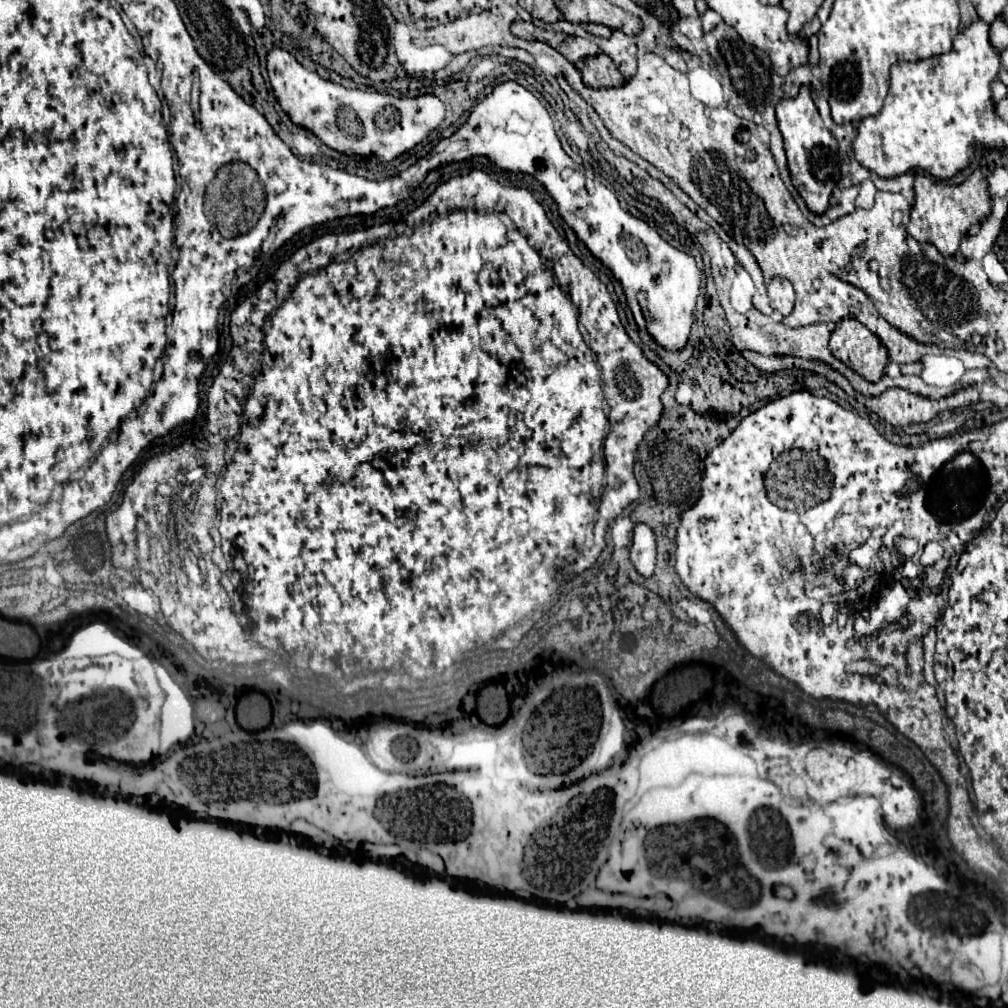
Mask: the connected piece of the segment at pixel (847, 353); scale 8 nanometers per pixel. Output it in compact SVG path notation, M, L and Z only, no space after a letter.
M851 316L843 318L833 330L829 350L837 360L851 366L851 370L867 382L879 382L889 362L887 348L881 340Z

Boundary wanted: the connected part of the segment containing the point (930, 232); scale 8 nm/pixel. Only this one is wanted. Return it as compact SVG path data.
M981 166L965 182L955 186L933 182L935 178L929 174L915 174L915 202L911 206L911 220L907 224L907 232L919 242L935 244L935 248L939 248L943 256L955 254L969 226L983 222L991 214L991 196L987 190L985 176L987 172L989 170Z

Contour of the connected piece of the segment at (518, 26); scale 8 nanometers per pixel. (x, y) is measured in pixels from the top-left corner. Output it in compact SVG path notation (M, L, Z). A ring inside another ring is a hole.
M515 22L511 26L511 30L513 30L513 34L517 34L519 38L525 38L525 40L539 40L539 36L543 34L537 26L527 24L527 22Z

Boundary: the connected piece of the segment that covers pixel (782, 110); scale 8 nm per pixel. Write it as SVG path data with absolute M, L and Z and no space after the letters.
M801 86L797 98L783 98L777 104L777 120L785 140L785 152L793 186L799 190L801 198L805 200L811 212L823 214L827 210L829 194L839 180L839 154L837 140L825 128L815 102L811 100L809 86Z

